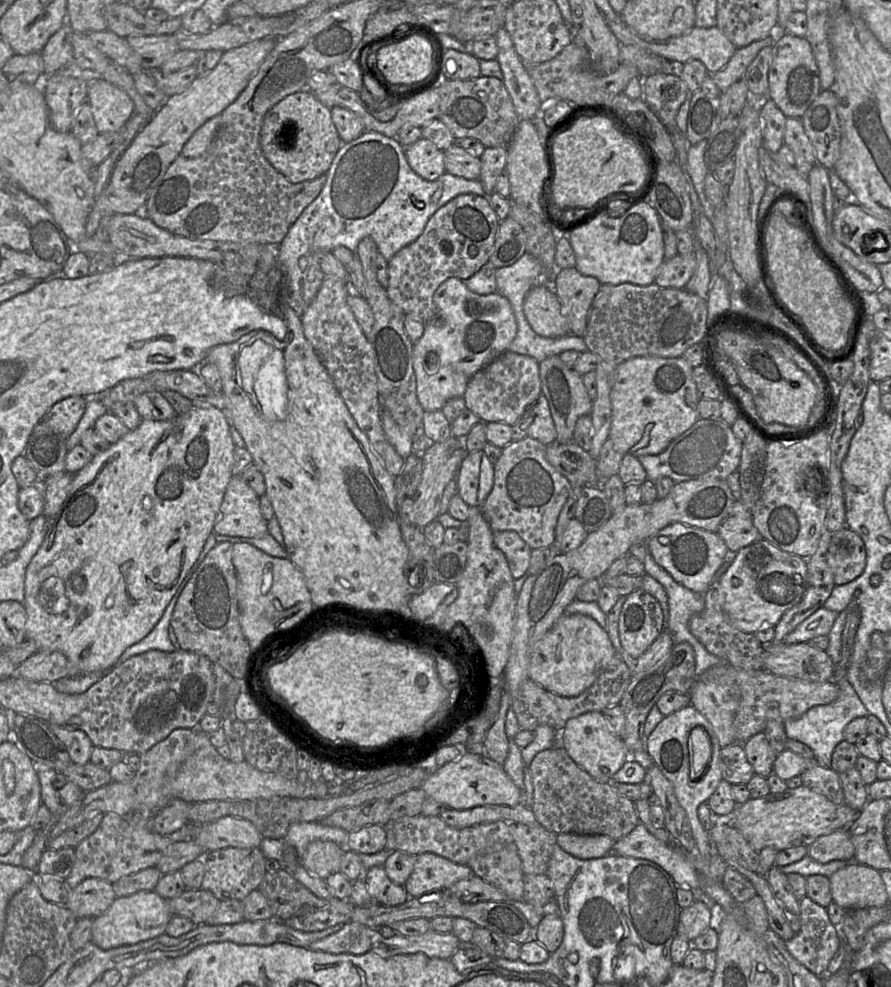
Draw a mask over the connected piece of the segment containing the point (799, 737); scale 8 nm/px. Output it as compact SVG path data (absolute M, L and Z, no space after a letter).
M842 679L836 684L839 688L839 695L835 701L827 705L814 706L801 716L785 721L787 738L809 746L814 752L814 758L818 765L824 768L831 768L833 751L844 740L843 731L845 727L855 718L870 715L847 679Z

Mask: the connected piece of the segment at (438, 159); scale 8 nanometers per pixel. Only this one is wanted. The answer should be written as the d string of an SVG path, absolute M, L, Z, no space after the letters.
M420 138L405 147L405 154L412 170L425 180L434 181L446 173L444 151L428 139Z

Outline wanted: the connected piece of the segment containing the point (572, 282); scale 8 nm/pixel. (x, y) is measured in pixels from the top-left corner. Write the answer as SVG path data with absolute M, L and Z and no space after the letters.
M575 267L561 269L556 276L553 290L561 303L570 334L584 336L589 310L600 286L598 279L581 274Z

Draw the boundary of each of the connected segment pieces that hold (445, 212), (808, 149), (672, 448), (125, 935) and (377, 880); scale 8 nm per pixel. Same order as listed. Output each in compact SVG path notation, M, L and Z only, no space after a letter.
M460 194L437 210L423 233L400 249L388 261L389 299L406 315L425 324L439 318L433 300L436 289L448 278L466 280L473 276L492 255L500 220L490 205L489 196Z
M786 119L784 144L794 154L794 167L801 175L807 177L817 162L814 147L804 132L802 119Z
M699 419L690 429L675 438L662 453L642 455L638 460L643 465L648 480L655 483L660 477L670 477L675 483L699 479L725 479L738 470L742 453L739 440L722 419Z
M154 890L117 897L104 913L93 919L91 942L104 950L136 944L166 933L172 917L169 900L162 898Z
M384 865L373 866L361 877L367 884L369 893L379 904L395 906L409 899L409 894L403 885L394 883L387 875Z

